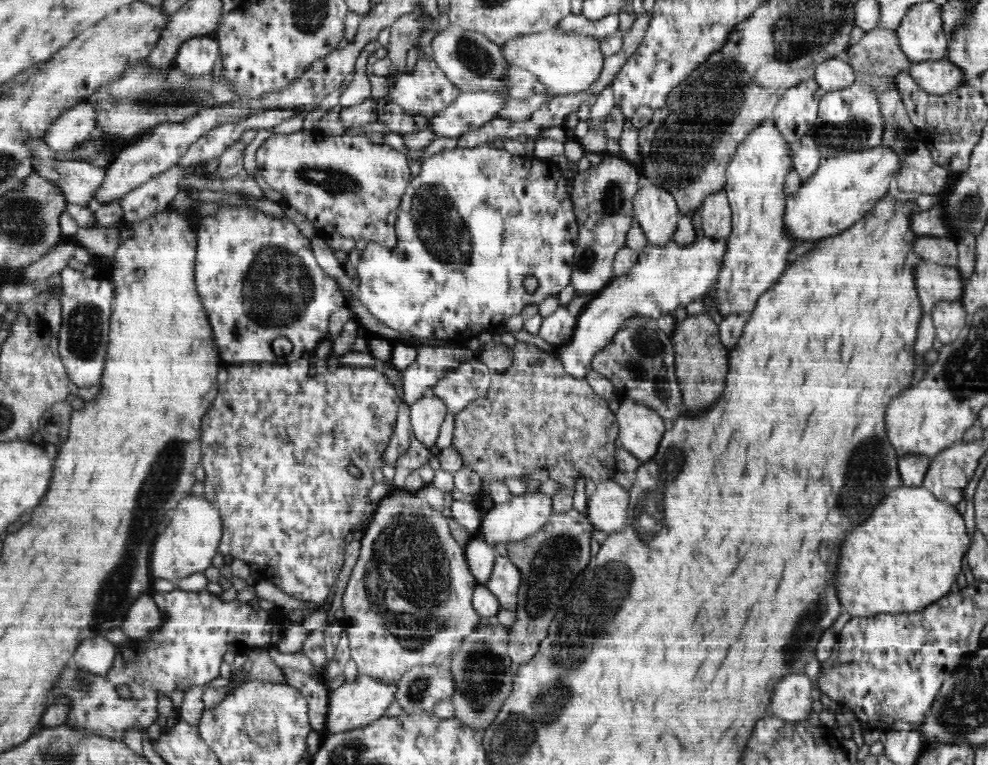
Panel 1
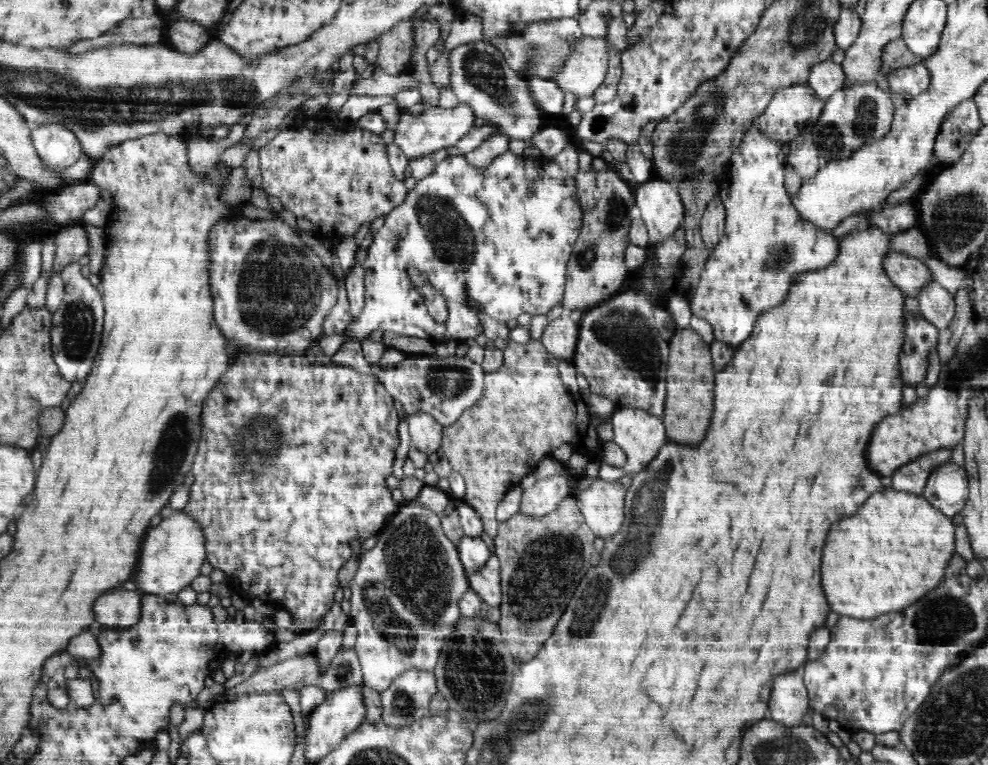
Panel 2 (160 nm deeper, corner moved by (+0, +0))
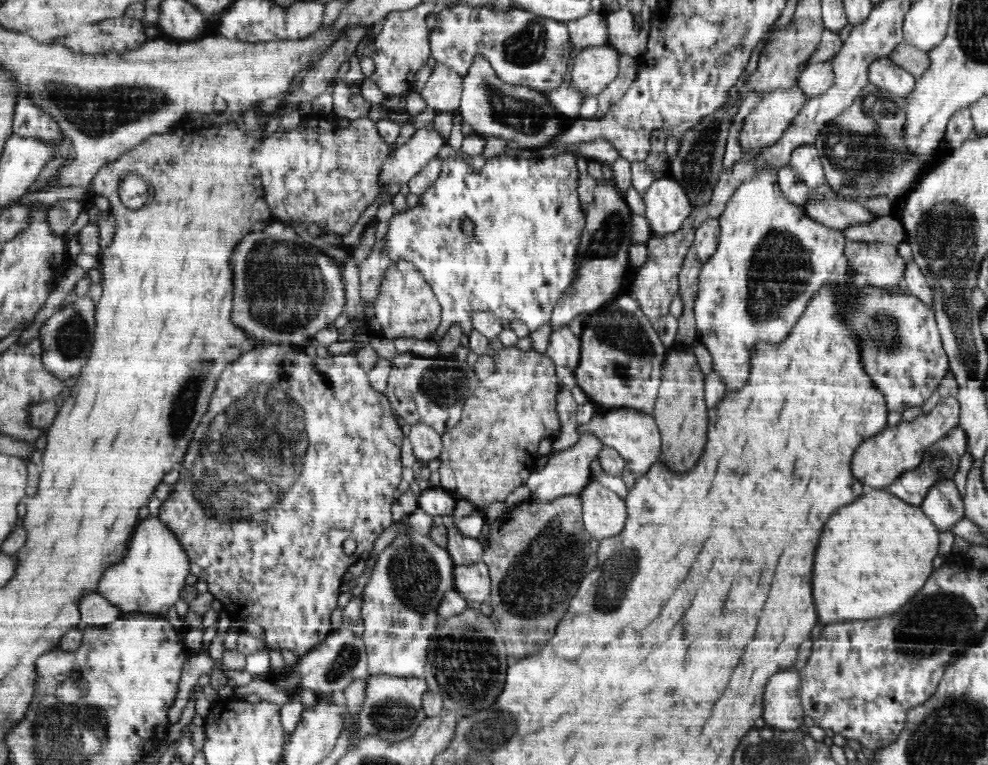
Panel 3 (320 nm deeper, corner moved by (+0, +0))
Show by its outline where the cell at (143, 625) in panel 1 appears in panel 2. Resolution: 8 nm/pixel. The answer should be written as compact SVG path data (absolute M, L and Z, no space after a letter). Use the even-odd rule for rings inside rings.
M131 587L104 594L96 602L95 620L104 628L126 628L134 626L141 617L141 594Z

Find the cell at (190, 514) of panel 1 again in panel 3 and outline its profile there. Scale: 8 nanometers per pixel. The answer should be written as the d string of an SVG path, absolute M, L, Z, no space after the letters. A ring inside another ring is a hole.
M150 515L140 520L136 534L132 534L132 542L128 542L124 560L116 562L116 566L104 574L98 592L117 606L123 616L133 611L167 616L170 607L181 598L189 566L190 558L179 543L179 538L163 522Z

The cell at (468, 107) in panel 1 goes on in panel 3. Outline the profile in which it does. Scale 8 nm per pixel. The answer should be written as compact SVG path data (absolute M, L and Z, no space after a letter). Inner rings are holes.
M435 126L416 128L416 134L407 143L398 146L386 157L379 174L379 186L407 184L430 159L436 157L444 143L446 140Z

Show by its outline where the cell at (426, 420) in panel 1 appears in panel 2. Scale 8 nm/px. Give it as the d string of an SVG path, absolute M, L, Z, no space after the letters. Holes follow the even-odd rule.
M416 412L408 416L407 422L411 445L434 458L436 450L441 448L444 426L427 412Z

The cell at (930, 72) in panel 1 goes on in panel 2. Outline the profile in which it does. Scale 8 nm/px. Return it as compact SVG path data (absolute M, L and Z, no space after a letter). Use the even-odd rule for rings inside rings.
M924 63L902 67L887 74L888 90L903 101L927 91L931 85L931 71Z

